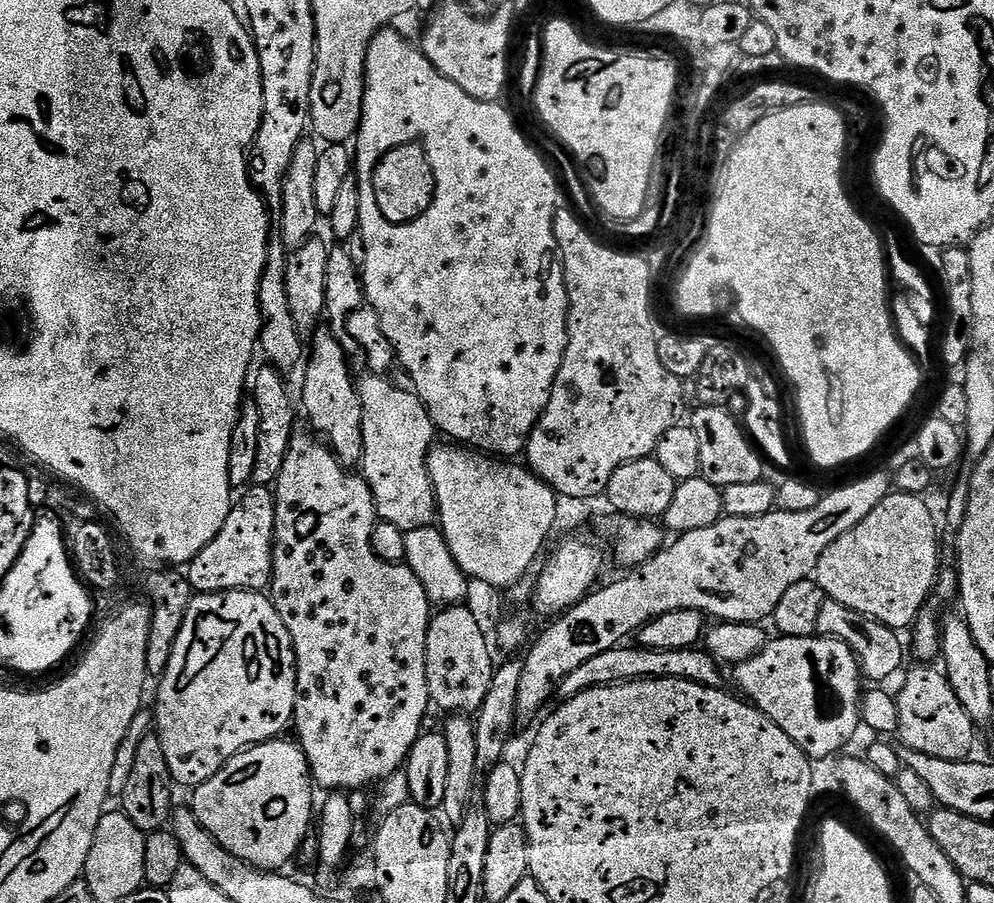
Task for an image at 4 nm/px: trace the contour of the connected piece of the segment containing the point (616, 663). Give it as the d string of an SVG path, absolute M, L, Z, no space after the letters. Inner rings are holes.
M617 646L594 654L594 658L582 662L578 670L573 670L561 682L558 692L564 700L574 698L591 688L601 688L611 684L624 684L627 680L689 680L707 688L717 687L716 668L718 661L703 647L679 648L678 650L654 650L639 646Z

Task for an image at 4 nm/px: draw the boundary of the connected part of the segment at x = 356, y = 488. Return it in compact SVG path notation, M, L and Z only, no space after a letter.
M301 434L293 435L292 445L286 454L286 462L282 462L282 470L278 474L274 485L274 495L276 497L276 529L274 530L274 542L272 543L272 582L270 585L270 599L274 607L278 610L278 614L282 618L282 622L286 626L286 630L292 639L294 646L294 654L296 655L296 715L294 717L294 729L296 728L295 739L298 741L300 748L306 754L308 759L308 771L315 783L324 787L324 790L353 790L352 788L364 788L367 784L379 785L387 780L390 774L401 771L405 767L410 750L414 746L414 742L422 734L422 729L425 727L424 715L430 709L430 701L428 698L428 683L426 682L426 634L428 633L428 621L430 619L430 601L426 590L422 586L422 582L418 582L418 578L414 574L414 570L408 567L407 564L392 563L382 559L372 548L372 535L375 533L375 528L378 523L376 514L376 503L372 497L372 487L364 481L363 475L354 473L345 465L341 464L336 459L332 449L325 446L315 435L307 434L308 436L300 436Z

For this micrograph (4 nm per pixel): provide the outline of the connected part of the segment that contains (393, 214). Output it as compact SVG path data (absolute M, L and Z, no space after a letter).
M421 140L402 146L393 145L393 148L381 153L373 167L369 187L372 187L373 203L385 223L397 227L411 227L418 226L426 219L429 206L438 198L434 166L430 166L429 162L427 143Z

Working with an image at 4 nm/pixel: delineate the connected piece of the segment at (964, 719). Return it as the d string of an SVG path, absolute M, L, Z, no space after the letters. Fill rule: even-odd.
M916 667L920 668L909 674L908 681L895 697L900 719L898 736L904 739L903 747L922 750L922 754L930 754L930 758L969 759L973 755L972 747L976 744L977 725L973 724L970 714L962 710L958 694L954 694L947 676L939 667Z

